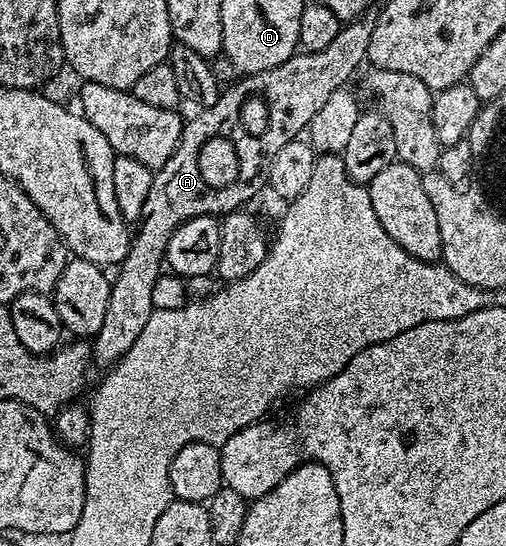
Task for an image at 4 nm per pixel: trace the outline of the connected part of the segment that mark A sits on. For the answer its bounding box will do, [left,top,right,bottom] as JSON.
[93,16,375,364]

